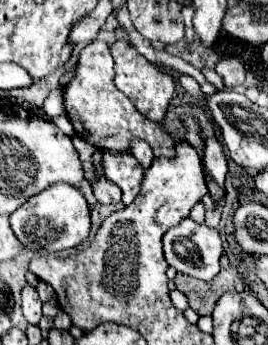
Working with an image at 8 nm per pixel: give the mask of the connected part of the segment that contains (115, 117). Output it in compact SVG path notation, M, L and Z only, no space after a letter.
M93 40L87 44L77 62L77 76L65 86L65 110L67 118L71 120L75 134L83 138L85 142L93 144L99 150L109 152L129 152L129 140L141 138L149 142L155 156L173 156L175 150L175 138L171 138L161 124L155 124L147 118L143 118L137 108L131 104L129 98L113 84L113 56L109 52L109 46L101 40Z

